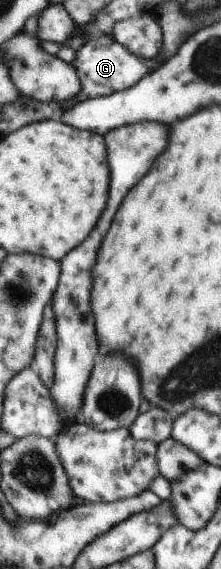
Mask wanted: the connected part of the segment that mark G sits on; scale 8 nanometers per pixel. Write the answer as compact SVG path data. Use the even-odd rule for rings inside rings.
M105 34L89 40L81 49L78 49L72 66L79 73L79 78L83 83L80 95L86 100L87 98L99 98L129 89L143 76L147 76L159 68L161 64L164 64L164 61L161 61L159 56L151 59L142 58L140 55L135 55L129 51L112 34Z

